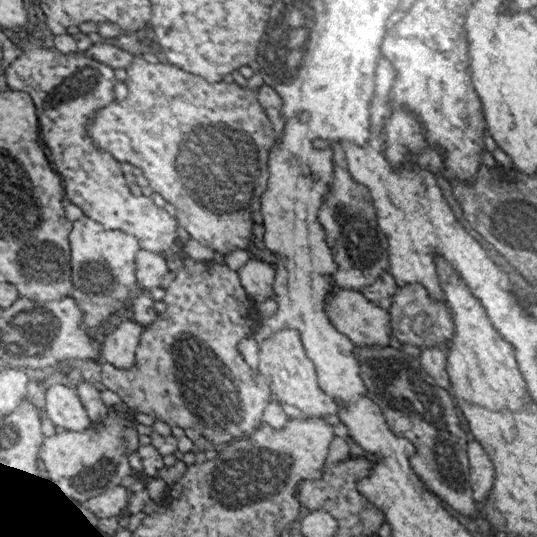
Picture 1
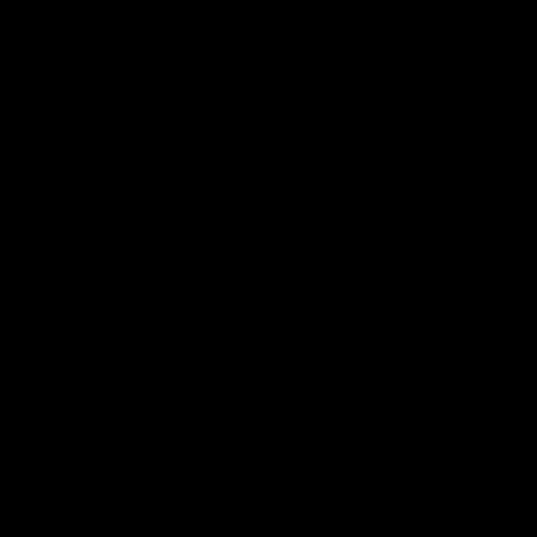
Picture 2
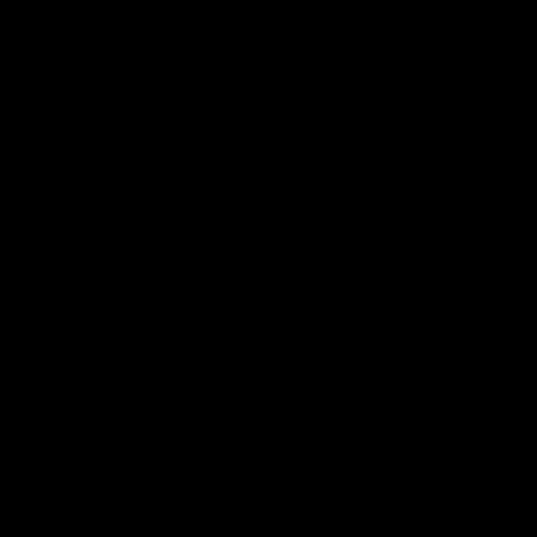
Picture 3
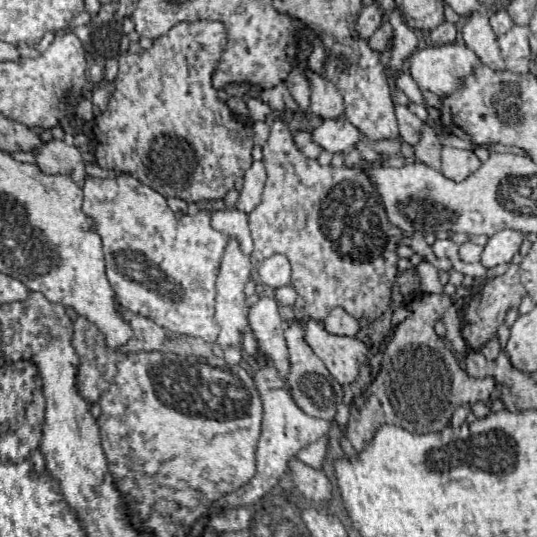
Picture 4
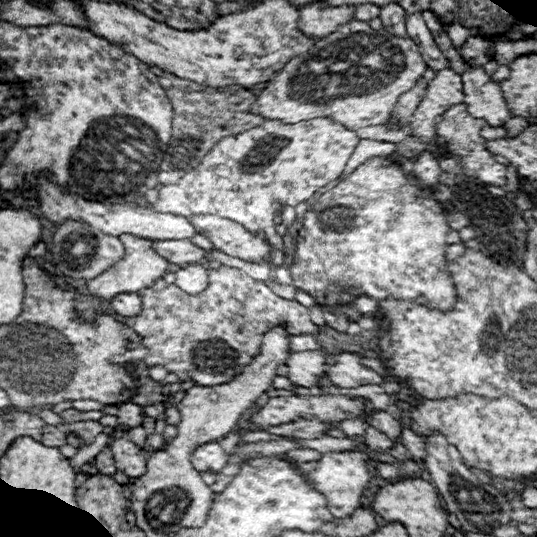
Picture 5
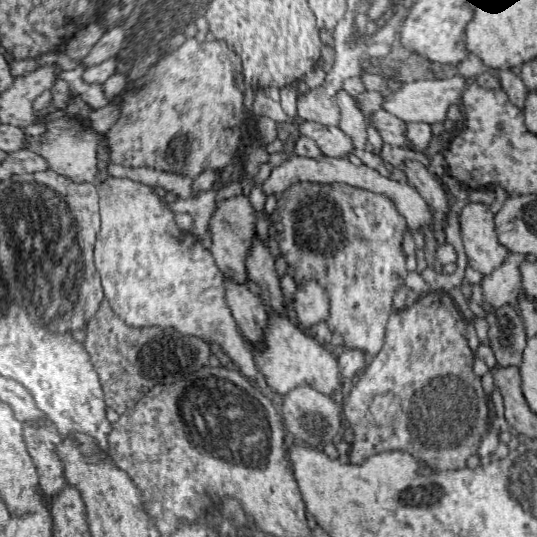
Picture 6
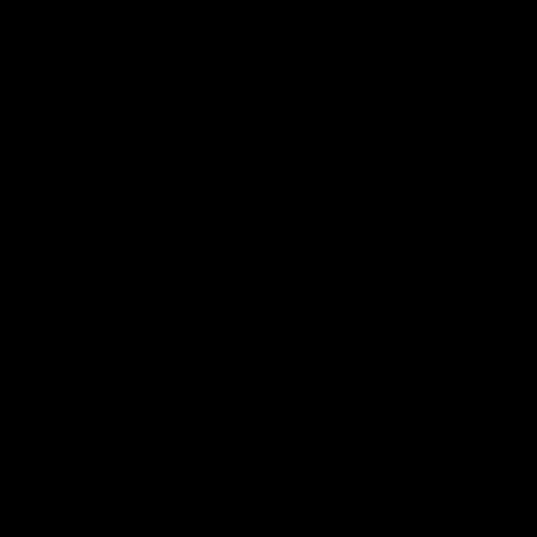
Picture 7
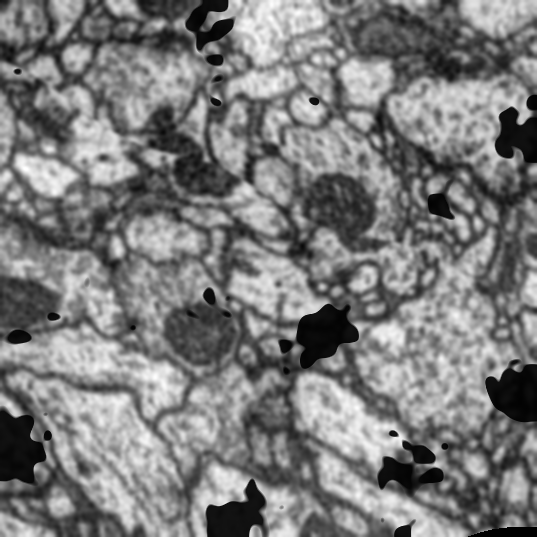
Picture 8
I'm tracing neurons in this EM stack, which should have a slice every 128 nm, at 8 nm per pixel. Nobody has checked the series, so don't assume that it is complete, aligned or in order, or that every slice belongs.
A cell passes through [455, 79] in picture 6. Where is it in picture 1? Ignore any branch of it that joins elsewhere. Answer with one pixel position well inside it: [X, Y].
[2, 394]

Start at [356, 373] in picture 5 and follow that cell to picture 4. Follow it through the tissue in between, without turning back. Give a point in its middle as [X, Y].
[326, 102]

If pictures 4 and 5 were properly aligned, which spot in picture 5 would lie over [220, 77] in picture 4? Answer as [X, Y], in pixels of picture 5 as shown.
[392, 310]

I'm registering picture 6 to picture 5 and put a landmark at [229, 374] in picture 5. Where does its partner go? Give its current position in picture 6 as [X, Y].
[391, 208]

